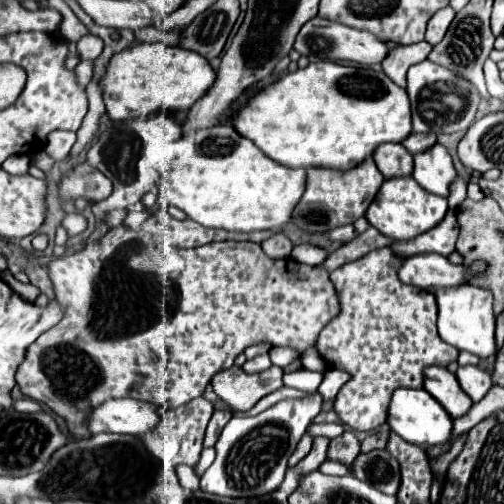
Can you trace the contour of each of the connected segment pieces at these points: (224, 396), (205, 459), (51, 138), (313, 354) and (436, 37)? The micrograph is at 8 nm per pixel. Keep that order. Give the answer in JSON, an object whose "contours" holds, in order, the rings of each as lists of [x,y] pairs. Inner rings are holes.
{"contours":[[[[272,365],[270,369],[250,375],[244,373],[240,367],[230,367],[220,371],[212,379],[214,393],[232,409],[232,411],[248,411],[252,409],[262,397],[278,391],[282,383],[282,367]]],[[[206,447],[204,451],[202,451],[202,459],[200,459],[200,463],[198,463],[198,467],[194,467],[196,469],[196,473],[198,475],[202,475],[210,465],[212,465],[212,461],[216,459],[216,449],[214,447]]],[[[54,131],[54,133],[48,135],[46,153],[50,153],[50,157],[54,157],[56,161],[62,161],[62,159],[68,157],[74,143],[76,143],[76,133],[72,133],[72,131]]],[[[312,347],[310,351],[304,353],[304,367],[310,369],[310,371],[318,371],[318,373],[324,373],[324,371],[326,371],[326,363],[324,363],[322,357],[318,355],[316,347]]],[[[444,7],[444,9],[436,11],[436,13],[432,15],[432,19],[428,21],[426,41],[428,41],[430,45],[440,43],[440,41],[442,41],[442,37],[444,37],[444,33],[446,33],[446,29],[448,29],[448,25],[452,23],[452,19],[454,19],[454,17],[456,17],[456,13],[454,13],[454,9],[452,9],[452,7]]]]}

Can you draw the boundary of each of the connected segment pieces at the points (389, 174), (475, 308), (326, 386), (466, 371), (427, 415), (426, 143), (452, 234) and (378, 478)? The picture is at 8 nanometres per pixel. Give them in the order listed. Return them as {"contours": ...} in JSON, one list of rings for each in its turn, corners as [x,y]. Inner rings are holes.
{"contours":[[[[382,145],[374,151],[374,161],[386,179],[410,177],[414,169],[414,157],[402,145]]],[[[458,287],[458,291],[436,291],[438,301],[438,333],[442,341],[456,347],[458,351],[468,351],[480,359],[488,359],[498,351],[494,329],[496,315],[492,311],[492,295],[478,287]]],[[[328,369],[326,373],[324,373],[324,379],[322,379],[322,383],[320,383],[320,387],[318,387],[318,393],[322,393],[322,401],[324,403],[328,403],[328,401],[332,401],[334,397],[336,397],[336,393],[338,393],[338,389],[348,381],[348,373],[344,373],[344,371],[336,371],[336,369]]],[[[474,365],[458,367],[456,377],[460,381],[460,387],[470,395],[470,399],[474,399],[474,403],[480,401],[486,395],[486,391],[492,387],[490,375],[484,369],[474,367]]],[[[398,389],[398,391],[394,391],[392,401],[390,401],[390,411],[388,411],[388,425],[404,441],[418,445],[418,447],[424,447],[424,449],[434,447],[434,445],[446,445],[452,439],[452,417],[424,389]]],[[[412,133],[410,135],[410,139],[406,139],[406,143],[404,143],[404,147],[412,153],[412,155],[416,155],[416,153],[424,153],[424,151],[428,151],[430,147],[434,147],[438,141],[436,141],[436,135],[432,135],[432,133]]],[[[448,211],[446,219],[434,227],[434,231],[428,231],[426,235],[420,235],[414,239],[414,243],[392,243],[394,253],[398,255],[420,255],[420,253],[438,253],[448,257],[454,251],[456,239],[458,239],[458,221],[456,213]]],[[[374,449],[368,453],[360,453],[350,463],[348,471],[360,481],[374,485],[378,491],[386,495],[396,495],[398,491],[398,479],[400,479],[398,461],[386,449]]]]}

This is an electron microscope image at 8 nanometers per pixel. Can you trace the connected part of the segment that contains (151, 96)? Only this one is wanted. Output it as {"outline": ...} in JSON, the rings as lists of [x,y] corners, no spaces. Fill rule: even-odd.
{"outline":[[[140,43],[140,45],[132,45],[120,53],[116,53],[106,69],[104,75],[104,103],[106,103],[106,111],[108,117],[112,121],[128,121],[128,119],[136,119],[136,117],[154,117],[162,111],[188,111],[198,99],[202,99],[208,89],[214,85],[216,81],[216,69],[210,65],[210,61],[202,55],[198,55],[196,51],[188,51],[188,49],[180,49],[180,47],[168,47],[164,43]]]}

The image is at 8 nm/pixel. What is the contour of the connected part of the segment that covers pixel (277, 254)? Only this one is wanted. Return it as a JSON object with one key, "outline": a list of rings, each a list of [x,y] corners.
{"outline":[[[276,235],[276,237],[272,237],[272,239],[266,239],[266,241],[262,243],[264,253],[268,253],[268,255],[274,257],[274,259],[284,259],[284,257],[288,257],[288,255],[290,255],[290,245],[288,245],[286,241],[282,241],[282,237],[284,237],[284,235]]]}

